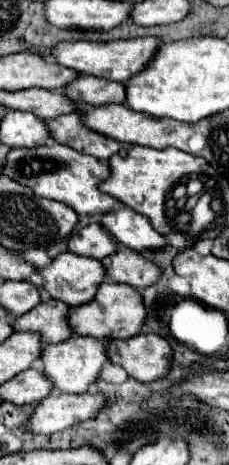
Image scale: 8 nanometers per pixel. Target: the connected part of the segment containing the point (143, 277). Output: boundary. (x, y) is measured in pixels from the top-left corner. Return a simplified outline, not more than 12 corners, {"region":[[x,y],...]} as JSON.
{"region":[[132,249],[104,257],[108,281],[144,291],[162,277]]}

